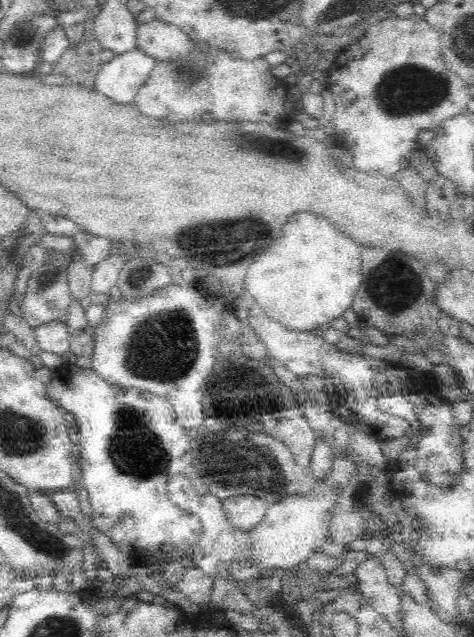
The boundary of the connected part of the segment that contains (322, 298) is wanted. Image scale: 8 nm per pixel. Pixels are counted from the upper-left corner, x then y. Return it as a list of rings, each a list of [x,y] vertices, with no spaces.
[[[297,213],[281,229],[279,241],[271,241],[271,249],[267,249],[267,255],[255,257],[253,265],[245,275],[244,286],[255,303],[260,304],[261,309],[271,319],[290,331],[318,331],[329,327],[331,321],[341,317],[352,307],[355,294],[361,285],[359,249],[361,245],[337,231],[331,221],[311,213]]]

